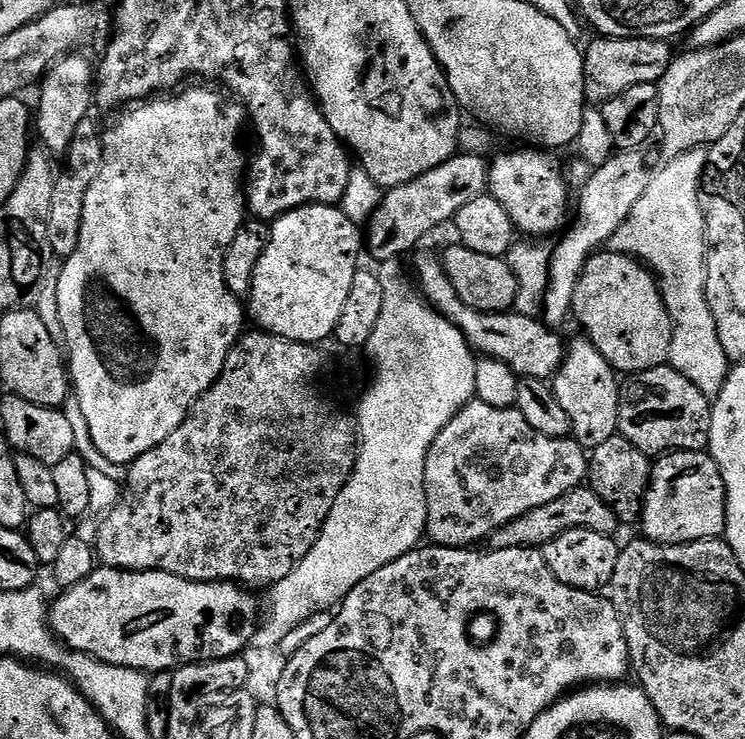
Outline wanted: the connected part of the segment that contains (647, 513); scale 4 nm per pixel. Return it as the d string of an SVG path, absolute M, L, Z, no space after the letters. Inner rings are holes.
M707 451L665 452L653 463L638 521L643 539L656 544L714 540L724 536L727 517L728 495L722 470Z

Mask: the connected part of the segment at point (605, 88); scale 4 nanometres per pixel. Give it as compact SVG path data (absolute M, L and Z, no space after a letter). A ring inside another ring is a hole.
M600 36L596 38L589 48L583 49L584 54L584 99L589 105L603 106L608 100L614 99L622 90L630 90L630 86L639 84L659 85L666 70L671 66L674 59L674 51L667 39L651 40L650 38L614 38L613 36Z

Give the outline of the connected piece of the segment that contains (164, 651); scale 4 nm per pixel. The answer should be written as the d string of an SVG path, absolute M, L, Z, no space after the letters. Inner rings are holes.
M97 567L96 571L90 574L78 586L67 589L60 597L53 599L50 604L48 621L51 624L53 634L67 644L74 651L82 651L86 656L93 656L95 660L100 660L103 664L113 664L119 668L135 668L136 671L145 674L155 674L167 672L170 668L178 668L181 664L199 664L202 660L221 660L227 656L239 656L245 650L244 647L255 641L258 619L256 620L256 600L251 596L247 587L236 582L225 582L215 580L207 584L197 580L187 580L178 578L174 574L166 574L163 570L155 572L123 572L120 568Z

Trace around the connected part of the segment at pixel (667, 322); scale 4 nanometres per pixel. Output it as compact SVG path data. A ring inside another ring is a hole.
M601 250L589 258L580 275L578 290L574 294L572 311L575 319L580 319L581 326L588 331L585 332L587 339L591 340L592 345L602 354L602 358L606 358L606 362L610 362L610 366L616 369L617 373L631 374L641 372L642 370L650 370L651 368L659 368L668 364L668 351L670 350L670 342L672 341L672 319L666 310L663 298L660 296L660 286L655 275L645 265L641 264L639 260L626 256L622 252L614 252L611 250Z

